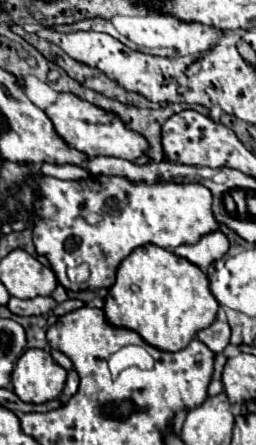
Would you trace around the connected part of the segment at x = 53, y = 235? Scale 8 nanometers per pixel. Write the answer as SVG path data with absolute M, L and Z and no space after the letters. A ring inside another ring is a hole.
M99 175L99 179L89 177L85 181L61 181L55 177L43 177L41 183L43 197L37 203L41 221L33 221L33 243L37 255L45 255L57 275L57 281L69 289L69 291L83 291L83 289L95 289L103 287L109 289L115 283L115 271L119 263L137 247L143 247L147 243L159 245L163 249L175 249L181 243L197 243L203 235L219 229L213 211L211 211L211 191L199 183L135 183L127 181L127 177L107 177ZM89 213L99 213L103 221L99 225L89 225L85 217ZM87 263L89 265L89 279L83 283L73 283L67 277L69 267L79 267Z

